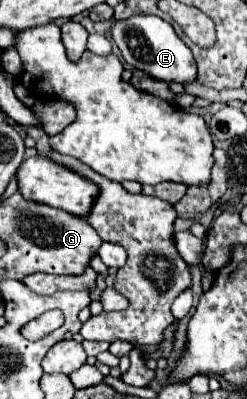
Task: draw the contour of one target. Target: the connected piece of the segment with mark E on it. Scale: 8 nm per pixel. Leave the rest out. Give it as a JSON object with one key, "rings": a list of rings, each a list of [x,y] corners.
{"rings":[[[135,16],[129,20],[115,20],[113,28],[113,42],[121,50],[125,62],[133,68],[143,70],[147,76],[163,82],[179,82],[189,84],[197,78],[197,66],[191,50],[179,40],[173,26],[159,16]]]}

